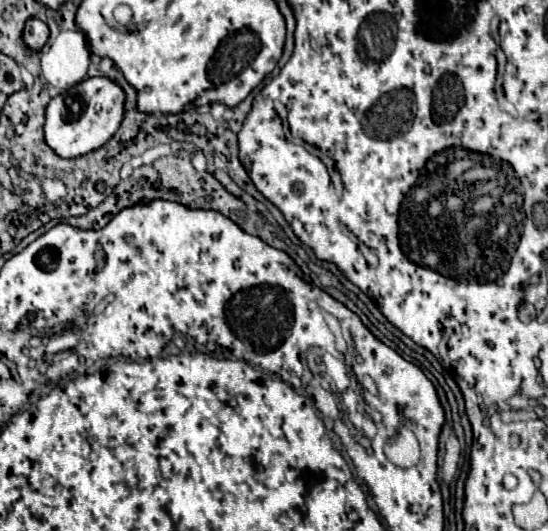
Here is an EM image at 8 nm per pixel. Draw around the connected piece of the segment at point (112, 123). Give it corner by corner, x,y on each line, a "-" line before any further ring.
88,77
54,97
46,109
46,145
64,159
74,159
102,147
120,127
124,113
124,91
106,77

